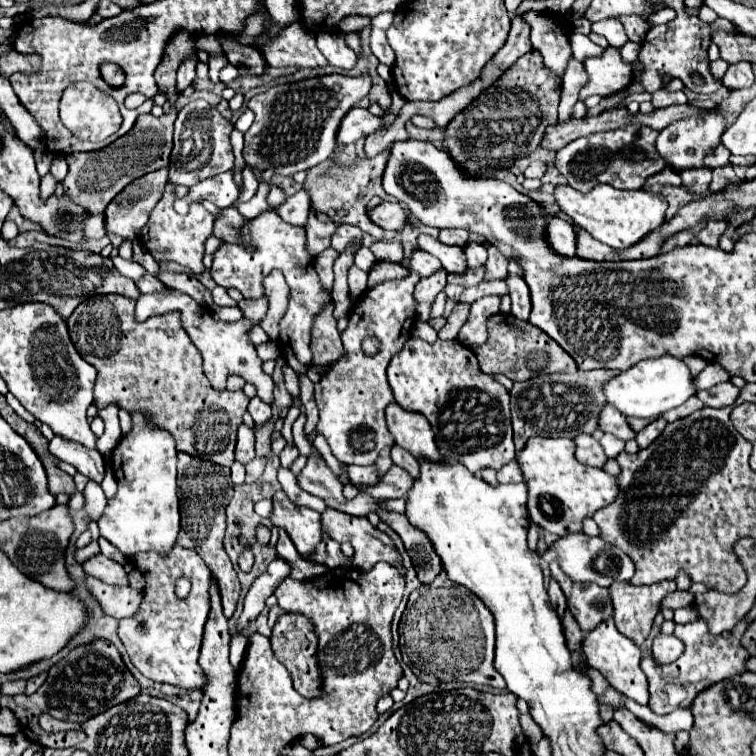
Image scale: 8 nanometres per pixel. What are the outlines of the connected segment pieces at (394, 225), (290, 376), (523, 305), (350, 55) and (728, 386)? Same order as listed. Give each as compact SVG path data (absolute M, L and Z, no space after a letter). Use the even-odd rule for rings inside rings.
M381 202L377 208L369 210L367 214L383 230L395 230L395 232L401 232L407 220L407 214L399 202Z
M287 364L283 367L283 377L287 390L295 398L300 398L300 388L296 373Z
M507 276L507 286L511 296L511 314L519 320L527 320L531 312L531 298L525 280L519 276Z
M343 32L329 36L329 34L317 34L317 48L321 50L321 54L329 60L331 66L339 66L343 70L351 70L357 64L357 56L353 50L345 48L345 40L343 40Z
M723 382L723 384L717 384L709 390L699 390L697 394L707 406L713 406L713 408L723 408L723 406L731 406L737 396L739 396L739 388L733 386L731 382Z

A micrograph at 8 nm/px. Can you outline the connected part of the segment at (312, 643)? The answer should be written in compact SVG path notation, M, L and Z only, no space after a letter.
M287 612L277 618L269 640L271 640L271 648L273 648L275 658L289 670L295 690L305 698L321 696L323 684L321 684L321 668L317 662L317 636L315 636L313 622L309 618L305 618L303 614Z

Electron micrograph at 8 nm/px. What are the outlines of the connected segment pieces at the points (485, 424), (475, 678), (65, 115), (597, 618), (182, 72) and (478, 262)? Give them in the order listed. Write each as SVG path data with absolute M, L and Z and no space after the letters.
M411 338L405 348L391 358L387 376L395 402L429 420L439 452L445 454L447 460L461 462L471 474L477 474L483 468L499 470L515 458L509 392L495 378L479 370L473 350L459 340L437 340L429 344L421 338Z
M441 570L441 574L431 584L421 584L417 590L411 592L407 608L401 618L399 636L401 636L399 642L401 642L403 660L421 682L439 686L441 682L461 680L465 684L489 684L493 688L505 688L505 680L501 678L499 672L495 672L493 666L495 623L492 613L471 590L451 582L445 570Z
M75 82L69 84L69 88L65 88L63 98L61 98L61 122L81 140L89 140L89 142L101 142L105 138L109 138L111 134L115 134L121 126L121 112L117 102L107 96L105 92L101 92L99 88L95 88L89 82Z
M557 560L551 562L551 576L559 580L561 590L567 596L569 610L573 612L583 632L591 632L601 622L613 618L613 604L609 596L609 588L601 588L591 582L589 584L573 582L569 576L565 576L565 572L561 572L561 566Z
M189 56L185 62L181 62L179 66L179 72L177 72L177 90L185 90L187 86L191 86L191 82L195 80L195 66L197 66L197 60L195 56Z
M475 240L467 242L465 246L465 254L467 254L467 264L469 264L469 270L475 270L475 268L481 268L485 266L487 262L487 248Z

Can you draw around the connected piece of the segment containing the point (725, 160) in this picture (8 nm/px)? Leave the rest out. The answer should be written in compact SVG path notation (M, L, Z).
M720 144L713 155L704 158L704 166L710 168L722 167L729 164L730 152Z

